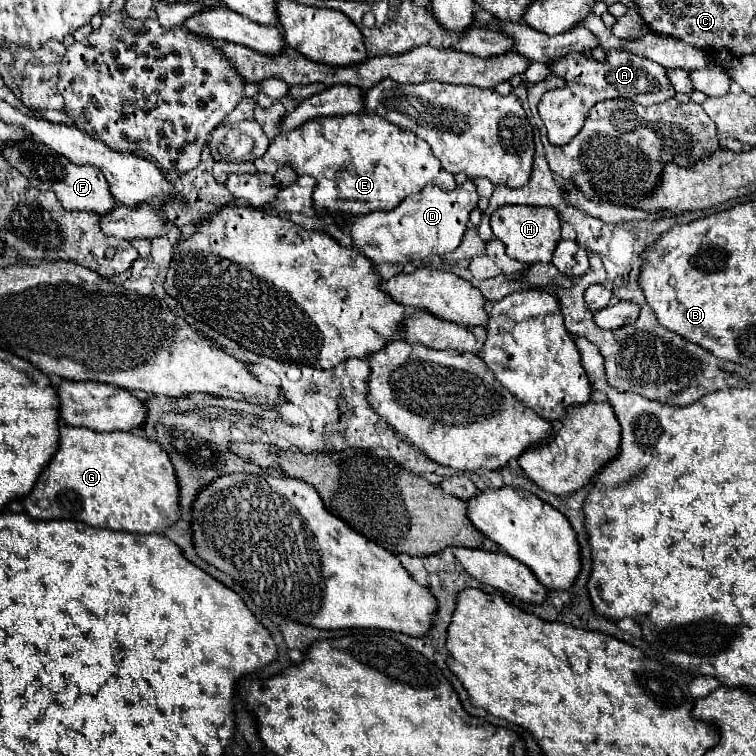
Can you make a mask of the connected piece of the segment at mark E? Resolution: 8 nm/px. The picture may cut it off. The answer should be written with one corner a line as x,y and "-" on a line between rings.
370,113
306,121
276,137
268,153
254,159
256,169
268,175
274,175
284,163
290,163
296,173
312,173
316,177
314,205
318,213
342,211
348,215
366,215
372,211
390,211
404,197
418,193
428,183
444,191
456,187
454,175
444,171
424,139

